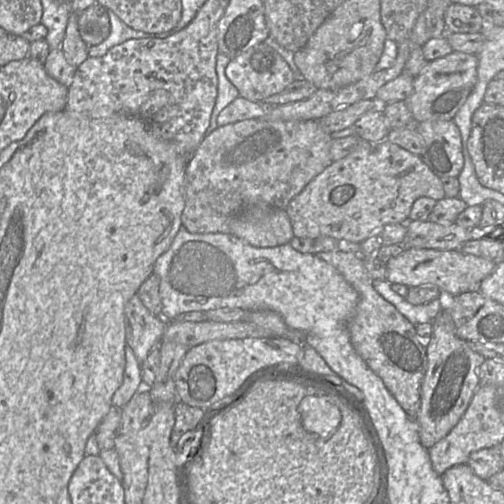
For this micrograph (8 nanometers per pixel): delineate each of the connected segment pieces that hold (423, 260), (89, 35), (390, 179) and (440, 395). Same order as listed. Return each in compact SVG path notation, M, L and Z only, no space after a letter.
M406 248L386 263L385 280L390 283L404 284L407 287L434 285L441 292L456 297L465 292L479 291L481 282L493 272L496 264L492 260L464 254L460 250Z
M95 3L77 14L81 39L88 46L97 45L110 33L110 18L106 8Z
M362 140L358 147L345 158L330 164L313 178L285 208L293 229L294 237L331 237L337 240L362 243L377 234L388 224L407 223L415 200L429 197L443 199L445 192L441 178L437 176L418 155L388 140L369 142Z
M448 309L441 310L432 321L432 335L426 346L427 370L421 384L421 405L418 426L421 444L430 449L459 422L480 386L478 369L486 358L468 346L455 333Z

